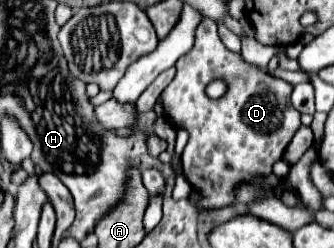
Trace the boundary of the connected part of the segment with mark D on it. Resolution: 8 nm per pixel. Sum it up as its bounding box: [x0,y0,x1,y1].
[161,19,301,211]

